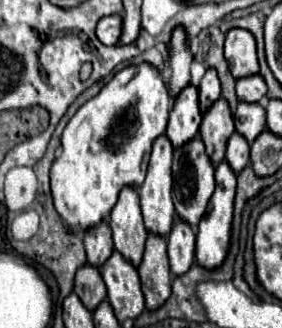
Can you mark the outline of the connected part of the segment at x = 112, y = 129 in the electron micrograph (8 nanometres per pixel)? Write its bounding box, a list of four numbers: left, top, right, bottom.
[51,63,171,233]

